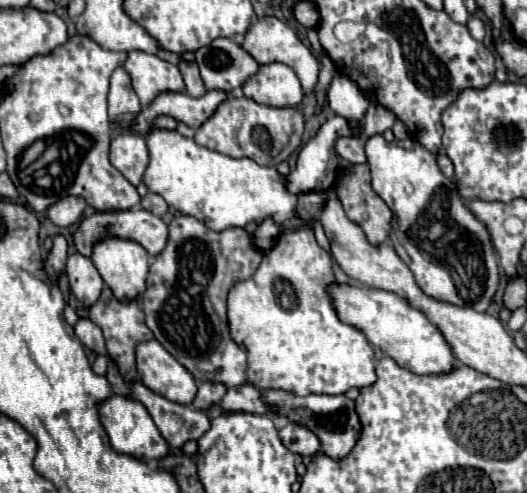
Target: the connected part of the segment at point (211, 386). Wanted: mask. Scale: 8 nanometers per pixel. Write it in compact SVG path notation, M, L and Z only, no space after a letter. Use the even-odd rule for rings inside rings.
M199 383L197 397L193 399L193 407L199 411L207 411L211 405L219 403L225 395L227 387L225 385L215 385L215 383Z

